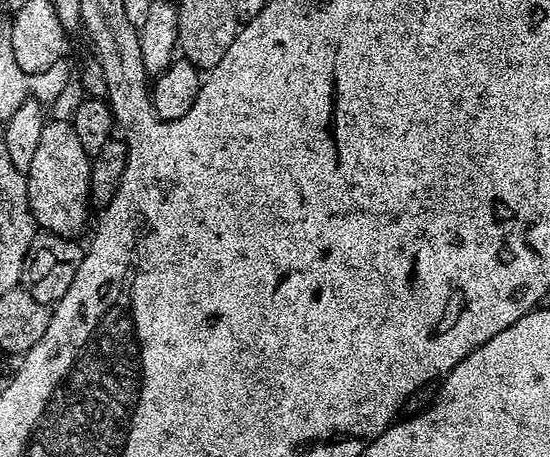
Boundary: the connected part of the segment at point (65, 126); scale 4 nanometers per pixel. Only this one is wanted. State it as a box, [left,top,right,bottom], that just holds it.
[26,120,92,238]

